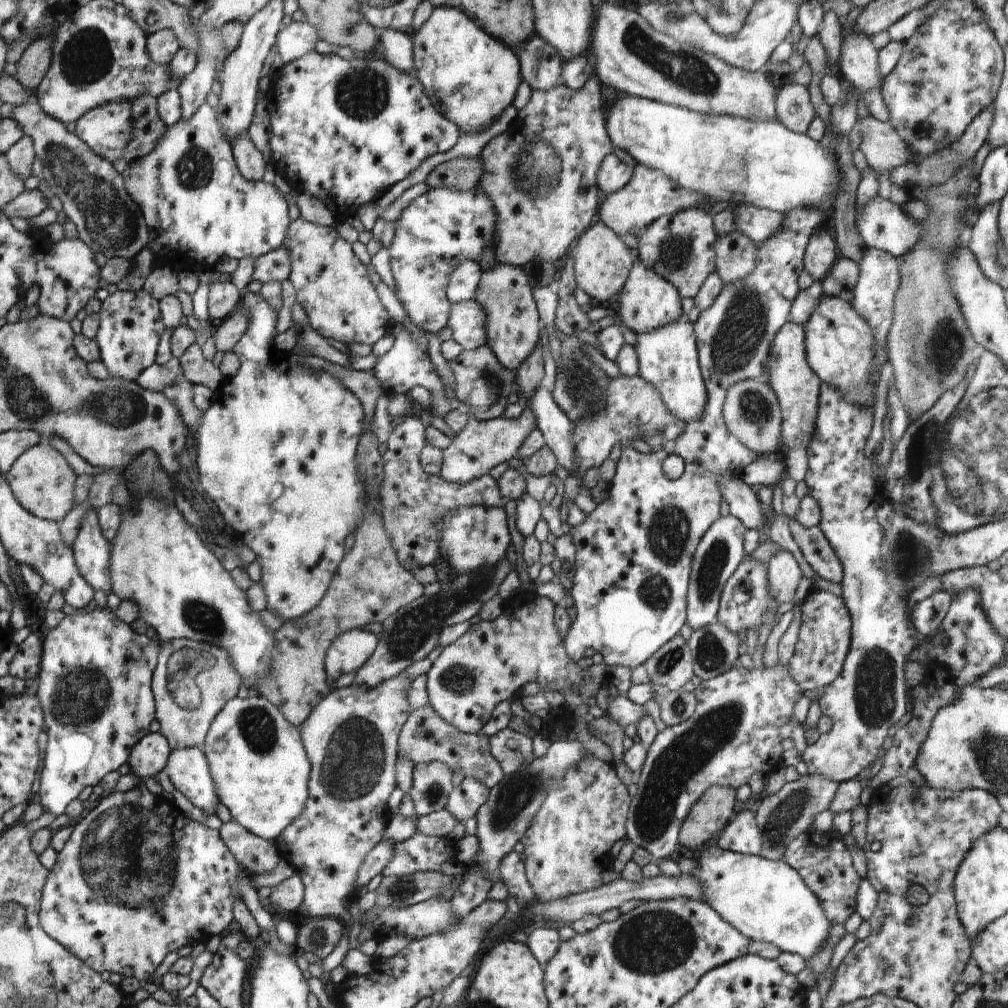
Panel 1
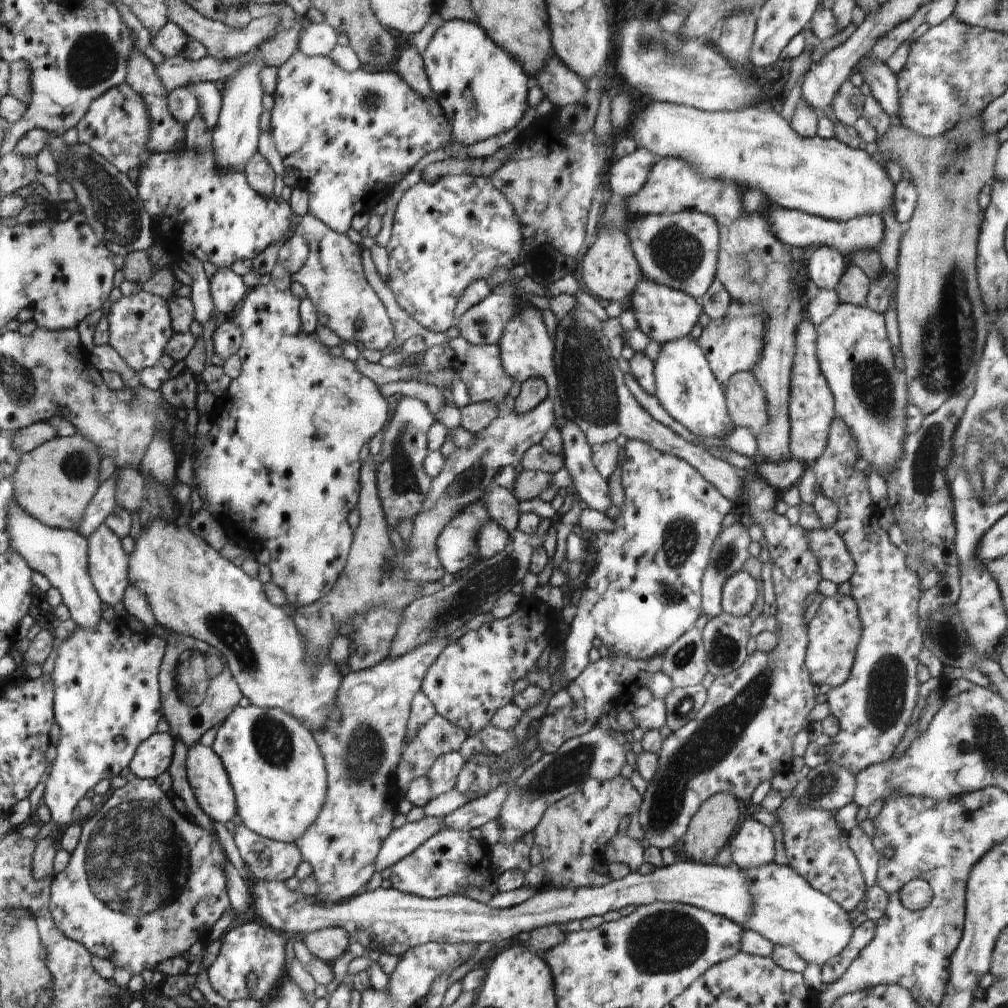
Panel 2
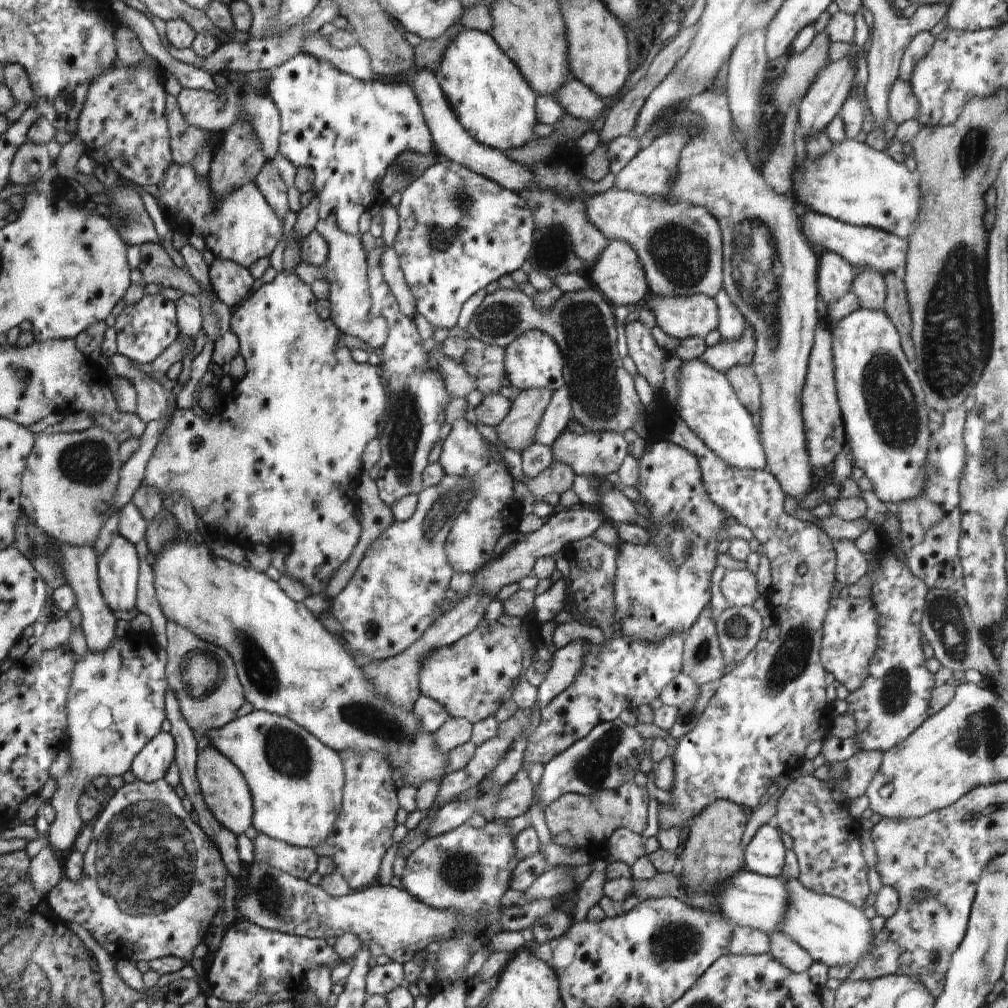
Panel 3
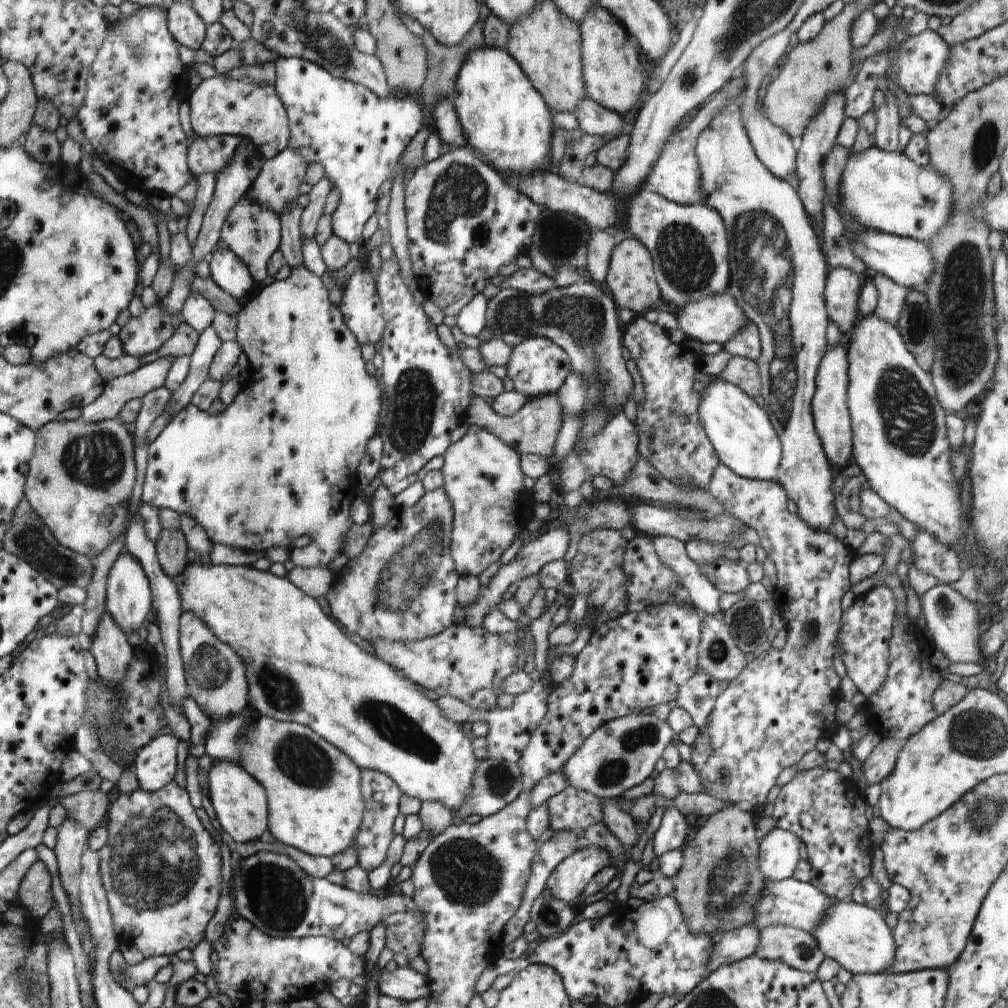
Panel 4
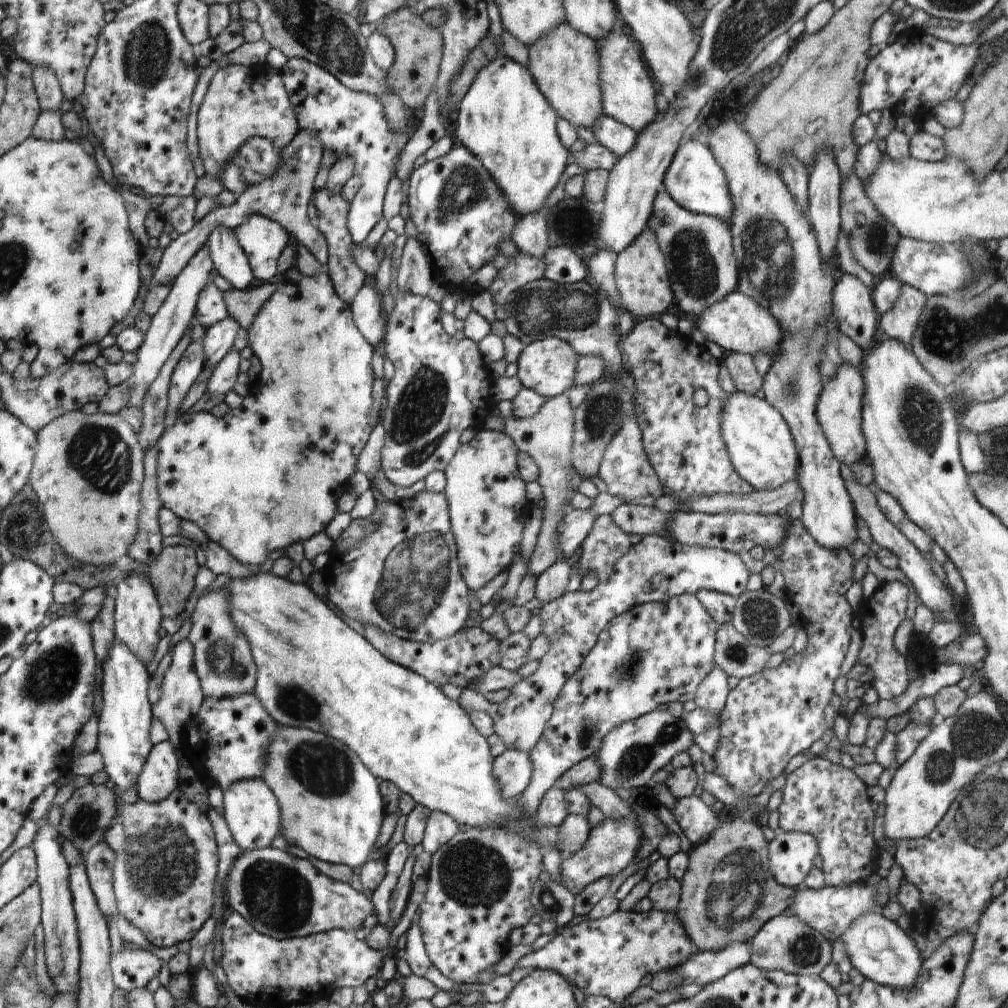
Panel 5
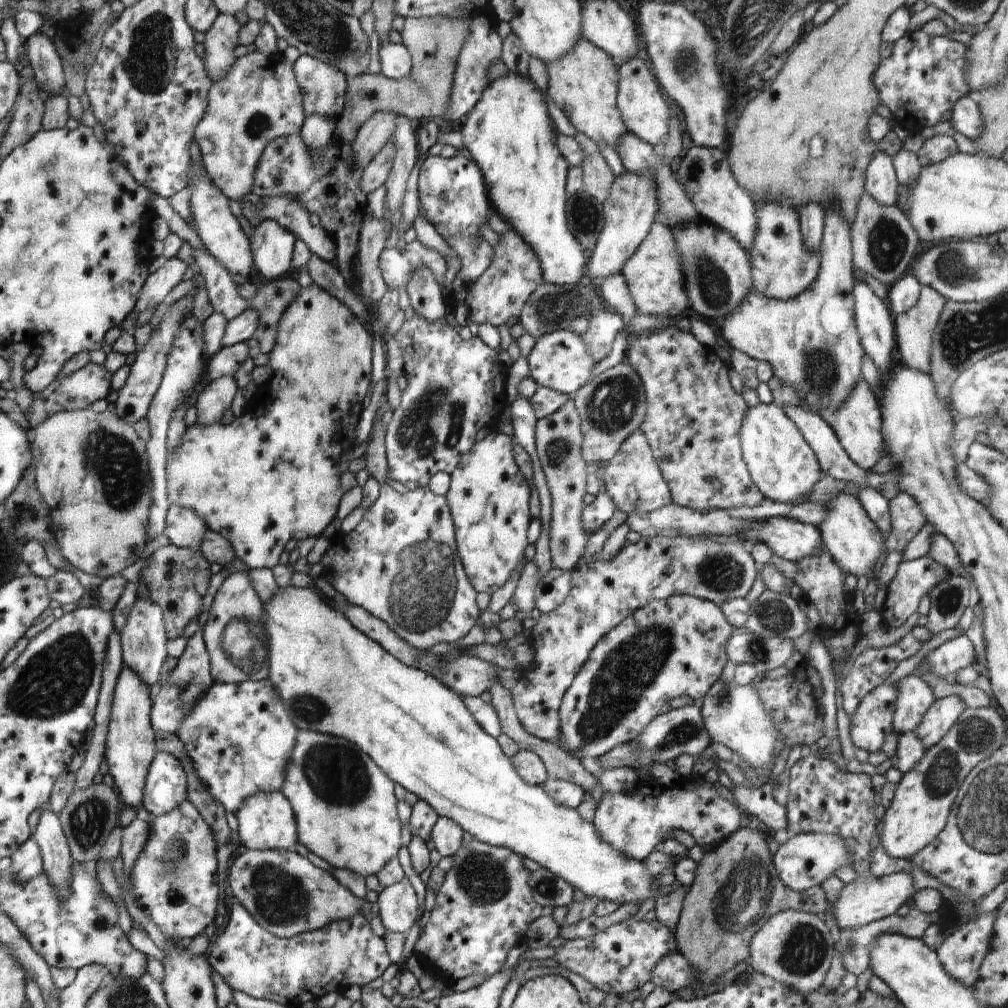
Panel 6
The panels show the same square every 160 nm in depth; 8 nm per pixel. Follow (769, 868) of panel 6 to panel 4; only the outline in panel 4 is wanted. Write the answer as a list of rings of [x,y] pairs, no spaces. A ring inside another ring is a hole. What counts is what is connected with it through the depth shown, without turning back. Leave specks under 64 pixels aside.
[[[730,804],[702,819],[690,836],[690,842],[681,849],[684,860],[673,878],[673,890],[692,934],[704,933],[718,940],[726,931],[752,924],[753,906],[759,899],[766,880],[759,871],[760,840],[756,838],[756,833],[753,814]]]

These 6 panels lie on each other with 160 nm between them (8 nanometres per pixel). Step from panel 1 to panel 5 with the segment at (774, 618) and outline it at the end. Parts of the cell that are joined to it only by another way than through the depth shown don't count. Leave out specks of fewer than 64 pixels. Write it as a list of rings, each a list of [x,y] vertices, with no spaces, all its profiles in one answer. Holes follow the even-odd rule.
[[[665,535],[644,536],[638,544],[628,548],[628,552],[614,564],[610,576],[593,590],[580,588],[544,605],[539,616],[542,632],[548,640],[548,650],[539,655],[538,670],[528,678],[521,678],[521,682],[510,691],[506,702],[490,703],[472,688],[464,688],[457,702],[468,715],[476,710],[488,712],[495,723],[494,733],[508,748],[530,752],[538,744],[564,684],[582,666],[584,658],[596,645],[600,632],[614,616],[648,602],[668,602],[674,596],[695,595],[698,590],[712,590],[737,599],[747,590],[750,574],[740,556],[734,552],[715,547],[689,546]]]

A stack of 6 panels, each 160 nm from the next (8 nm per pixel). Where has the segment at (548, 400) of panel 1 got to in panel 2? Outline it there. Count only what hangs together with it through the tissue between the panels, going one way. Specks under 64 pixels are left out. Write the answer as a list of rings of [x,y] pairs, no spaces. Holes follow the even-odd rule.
[[[565,418],[558,428],[560,436],[562,437],[564,468],[570,473],[574,492],[581,497],[591,509],[598,509],[604,513],[605,510],[611,506],[608,480],[602,478],[594,466],[591,457],[594,448],[588,444],[587,438],[576,423]]]

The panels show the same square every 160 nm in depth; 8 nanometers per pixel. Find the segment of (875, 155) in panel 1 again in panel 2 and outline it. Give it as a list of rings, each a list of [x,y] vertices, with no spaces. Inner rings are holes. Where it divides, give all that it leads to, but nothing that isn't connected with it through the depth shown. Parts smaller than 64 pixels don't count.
[[[977,115],[973,119],[966,122],[959,123],[952,130],[944,133],[942,136],[936,138],[926,138],[914,134],[902,125],[892,125],[890,128],[876,140],[877,150],[883,155],[887,156],[887,161],[894,161],[901,170],[906,173],[911,179],[917,192],[917,205],[913,212],[912,218],[905,224],[901,239],[899,240],[899,253],[897,257],[897,268],[895,270],[897,276],[896,291],[896,316],[898,322],[898,332],[900,338],[899,351],[903,356],[903,363],[905,369],[903,370],[905,381],[907,382],[908,400],[918,410],[928,416],[931,412],[938,410],[947,398],[953,394],[958,394],[963,391],[970,382],[974,382],[977,376],[977,370],[980,357],[983,354],[983,348],[988,338],[988,333],[991,330],[989,326],[989,316],[987,315],[987,308],[981,297],[979,284],[977,281],[975,258],[977,257],[977,242],[979,235],[979,224],[983,221],[978,218],[980,207],[978,206],[978,193],[982,190],[985,184],[991,184],[995,180],[994,165],[995,156],[1001,143],[998,141],[998,134],[988,134],[983,131],[983,122],[981,116]]]

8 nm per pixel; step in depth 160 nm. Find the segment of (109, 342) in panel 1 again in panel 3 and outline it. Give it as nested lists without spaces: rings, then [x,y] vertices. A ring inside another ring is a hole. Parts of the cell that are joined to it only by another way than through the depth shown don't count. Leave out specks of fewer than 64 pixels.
[[[159,292],[155,295],[144,294],[139,302],[126,305],[115,318],[113,327],[117,334],[117,352],[146,367],[180,336],[175,302],[164,298]]]

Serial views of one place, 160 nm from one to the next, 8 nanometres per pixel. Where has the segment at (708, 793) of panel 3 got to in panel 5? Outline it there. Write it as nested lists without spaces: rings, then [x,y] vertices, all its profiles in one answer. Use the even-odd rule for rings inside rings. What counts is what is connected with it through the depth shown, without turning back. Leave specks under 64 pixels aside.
[[[790,519],[784,542],[772,548],[780,560],[780,572],[786,581],[786,601],[800,608],[804,621],[802,627],[808,636],[808,646],[804,654],[794,654],[776,668],[764,668],[761,673],[739,680],[738,686],[732,689],[726,700],[726,706],[720,714],[720,744],[716,748],[714,773],[726,778],[734,794],[746,794],[750,799],[761,794],[763,788],[784,772],[789,761],[796,755],[811,748],[814,742],[828,733],[824,720],[824,709],[832,698],[834,683],[840,676],[842,662],[851,643],[851,634],[855,628],[852,621],[855,617],[845,598],[853,586],[854,558],[847,550],[828,550],[814,541],[804,529],[800,519]]]

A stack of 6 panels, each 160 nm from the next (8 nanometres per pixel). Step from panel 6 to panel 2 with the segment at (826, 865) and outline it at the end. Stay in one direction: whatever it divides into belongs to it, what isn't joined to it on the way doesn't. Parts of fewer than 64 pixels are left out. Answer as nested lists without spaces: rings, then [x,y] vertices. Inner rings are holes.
[[[748,818],[742,823],[740,830],[728,844],[732,862],[740,869],[762,866],[774,860],[773,832],[770,827],[753,818]]]

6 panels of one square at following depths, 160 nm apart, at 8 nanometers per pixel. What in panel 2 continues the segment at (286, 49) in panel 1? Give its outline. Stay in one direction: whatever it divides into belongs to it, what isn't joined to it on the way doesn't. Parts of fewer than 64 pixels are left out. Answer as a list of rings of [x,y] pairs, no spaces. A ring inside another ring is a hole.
[[[311,23],[300,31],[297,51],[309,57],[329,55],[338,40],[337,30],[328,23]]]

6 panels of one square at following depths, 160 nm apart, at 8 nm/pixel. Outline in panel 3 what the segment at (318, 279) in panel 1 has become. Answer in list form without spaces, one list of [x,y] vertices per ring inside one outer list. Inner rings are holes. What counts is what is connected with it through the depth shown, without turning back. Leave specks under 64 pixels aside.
[[[332,216],[320,219],[316,223],[315,231],[321,234],[327,241],[327,261],[325,265],[319,267],[301,262],[296,267],[295,273],[308,286],[314,280],[325,278],[326,282],[330,284],[327,297],[331,304],[330,320],[345,335],[358,337],[373,349],[380,348],[382,344],[386,344],[387,337],[390,336],[390,327],[388,326],[387,319],[384,317],[368,320],[370,293],[368,291],[368,278],[366,278],[366,254],[362,250],[360,236],[348,236],[347,232],[340,230],[335,218]]]

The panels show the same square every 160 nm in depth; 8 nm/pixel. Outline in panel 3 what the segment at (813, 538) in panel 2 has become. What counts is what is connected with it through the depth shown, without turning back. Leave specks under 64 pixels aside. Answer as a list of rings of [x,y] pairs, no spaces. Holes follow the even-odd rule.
[[[832,539],[835,552],[835,580],[841,586],[860,580],[868,572],[868,554],[856,547],[854,541],[846,539]]]

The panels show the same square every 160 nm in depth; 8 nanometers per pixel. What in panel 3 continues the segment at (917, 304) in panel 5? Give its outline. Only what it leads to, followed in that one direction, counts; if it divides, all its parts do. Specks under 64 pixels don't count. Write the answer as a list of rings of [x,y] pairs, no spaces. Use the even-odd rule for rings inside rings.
[[[866,268],[858,271],[850,291],[856,295],[860,307],[882,311],[886,289],[882,274],[874,269]]]

